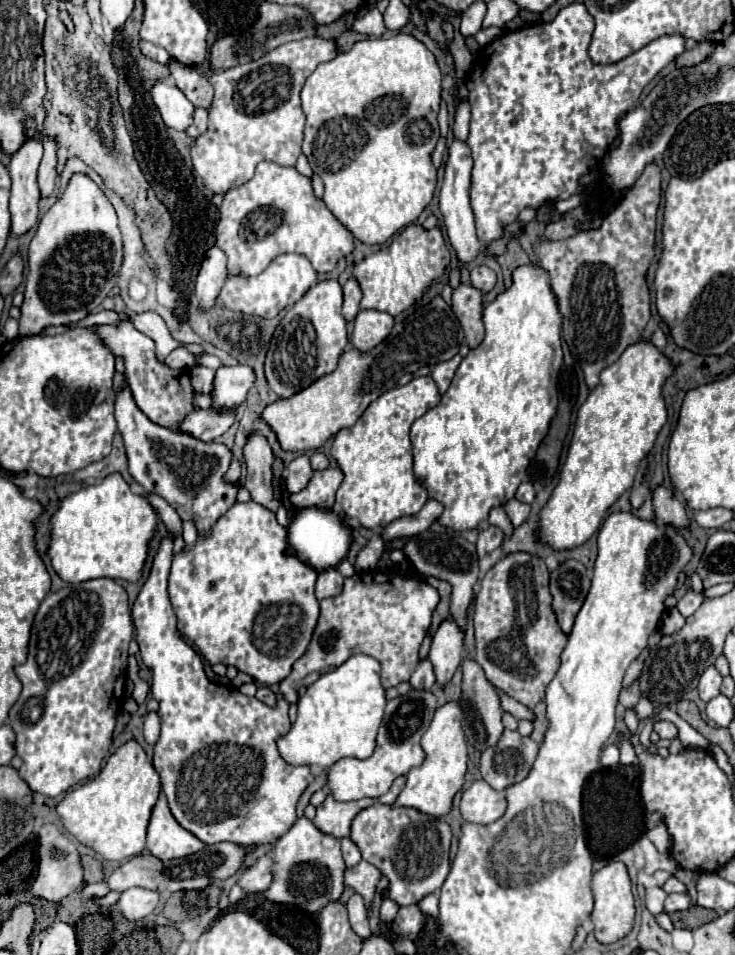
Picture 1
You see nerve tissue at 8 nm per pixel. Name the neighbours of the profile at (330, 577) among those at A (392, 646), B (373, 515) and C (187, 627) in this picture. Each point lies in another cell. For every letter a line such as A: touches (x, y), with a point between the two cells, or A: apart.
A: touches (337, 594)
B: apart
C: touches (314, 587)

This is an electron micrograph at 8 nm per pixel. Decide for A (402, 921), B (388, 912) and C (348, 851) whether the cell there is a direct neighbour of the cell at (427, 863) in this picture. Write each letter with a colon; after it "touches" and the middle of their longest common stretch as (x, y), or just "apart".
A: touches (409, 905)
B: touches (393, 900)
C: touches (357, 846)

